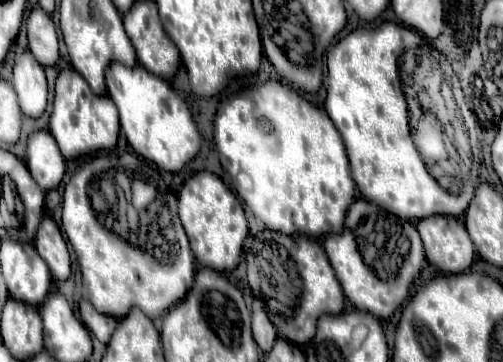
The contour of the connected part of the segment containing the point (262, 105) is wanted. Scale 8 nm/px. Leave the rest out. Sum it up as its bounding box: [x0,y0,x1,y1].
[215,81,355,237]

